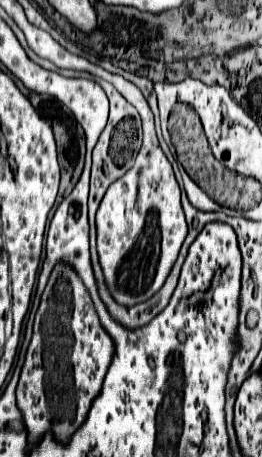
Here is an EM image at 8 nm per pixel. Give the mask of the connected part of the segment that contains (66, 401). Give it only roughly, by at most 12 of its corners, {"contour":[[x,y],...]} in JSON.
{"contour":[[56,265],[16,389],[32,441],[84,423],[114,342]]}

